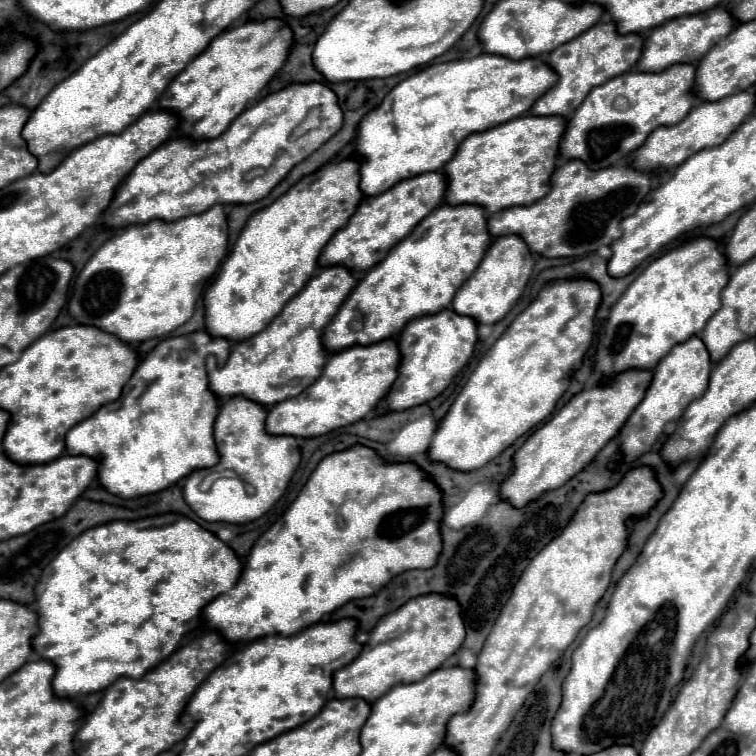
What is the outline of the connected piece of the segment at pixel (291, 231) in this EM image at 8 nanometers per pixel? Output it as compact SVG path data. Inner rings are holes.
M343 159L331 161L313 175L303 177L293 185L285 195L281 195L269 207L257 211L241 231L237 243L233 245L231 255L221 265L219 275L207 287L203 305L205 305L205 331L211 337L223 337L229 341L245 341L265 329L273 317L283 309L283 305L305 287L305 283L317 271L317 259L325 243L349 221L349 215L361 203L363 193L359 189L359 161Z

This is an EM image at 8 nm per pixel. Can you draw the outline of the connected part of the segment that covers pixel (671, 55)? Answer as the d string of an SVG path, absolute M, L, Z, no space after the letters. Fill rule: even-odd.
M723 7L709 9L701 15L685 15L685 19L671 19L669 23L663 23L661 27L655 27L643 43L643 53L637 61L639 71L659 73L675 63L689 63L697 65L701 61L701 55L713 47L713 43L719 43L729 31L735 27L735 19L729 19L729 13Z

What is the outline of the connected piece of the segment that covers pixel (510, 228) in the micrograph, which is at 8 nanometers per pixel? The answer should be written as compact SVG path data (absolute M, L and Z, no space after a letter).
M577 159L565 161L553 171L549 179L551 191L543 199L539 199L529 207L509 207L505 211L489 215L487 229L489 229L489 235L493 237L519 235L527 243L531 253L539 253L543 257L583 257L599 249L599 245L609 245L617 237L617 227L621 219L625 219L625 215L633 215L637 203L647 199L647 193L651 191L649 181L651 181L651 175L635 171L633 167L627 167L627 165L589 171L589 167L585 167L585 163Z

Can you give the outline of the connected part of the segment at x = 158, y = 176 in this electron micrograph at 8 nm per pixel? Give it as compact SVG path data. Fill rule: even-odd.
M293 83L277 93L271 93L257 101L251 109L243 111L229 129L217 139L173 139L161 145L157 151L141 159L137 167L119 183L109 207L103 211L105 227L127 227L127 225L143 225L153 219L159 221L177 221L185 215L195 215L207 211L213 205L231 205L231 203L253 203L269 195L269 191L305 157L309 157L315 149L319 149L325 141L329 141L343 123L343 113L337 105L337 95L325 83ZM311 109L321 109L321 125L317 129L307 131L305 135L291 139L293 129L301 125Z

